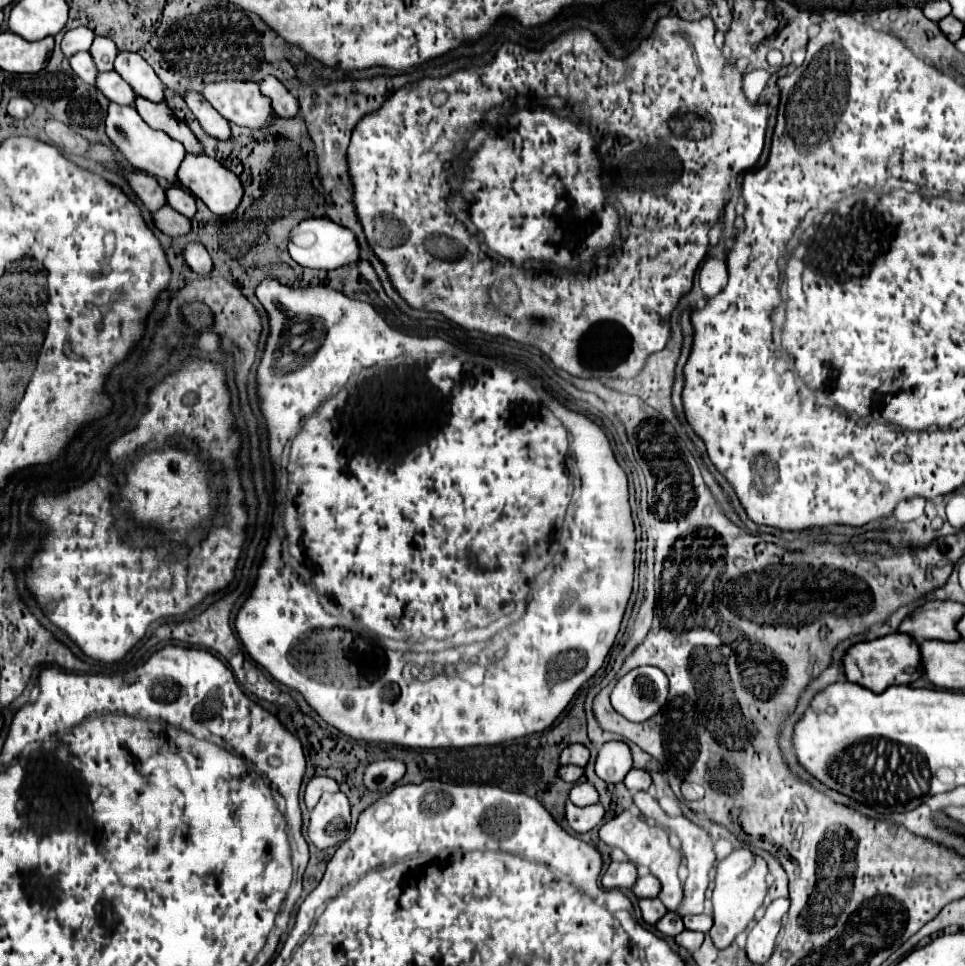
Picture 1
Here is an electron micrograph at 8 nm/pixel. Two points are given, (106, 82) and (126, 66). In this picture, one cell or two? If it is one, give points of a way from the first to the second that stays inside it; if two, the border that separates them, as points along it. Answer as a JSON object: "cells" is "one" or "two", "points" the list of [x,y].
{"cells":"two","points":[[114,70],[117,74],[121,75],[121,78],[124,79],[124,81],[128,83],[130,87],[132,87],[134,93],[136,93],[137,96]]}

